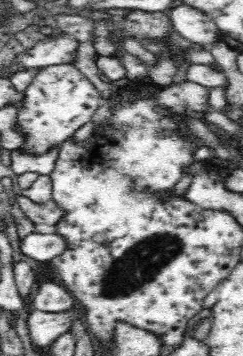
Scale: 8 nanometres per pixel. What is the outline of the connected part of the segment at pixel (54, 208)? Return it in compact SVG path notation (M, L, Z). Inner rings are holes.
M21 194L16 197L16 200L24 215L26 215L26 219L31 221L34 226L44 225L44 227L55 228L68 215L66 208L54 199L50 199L45 203L35 203L32 199Z

